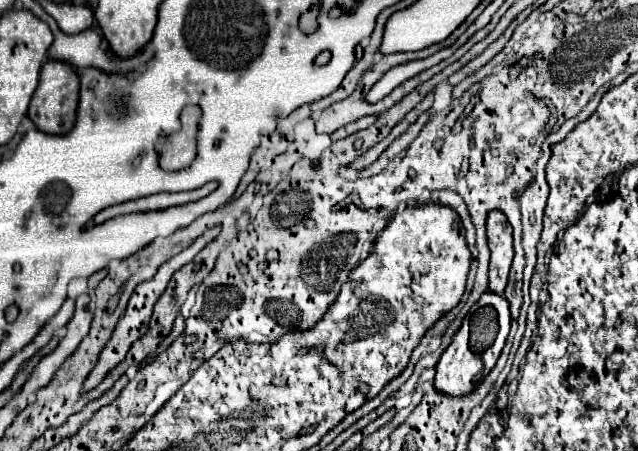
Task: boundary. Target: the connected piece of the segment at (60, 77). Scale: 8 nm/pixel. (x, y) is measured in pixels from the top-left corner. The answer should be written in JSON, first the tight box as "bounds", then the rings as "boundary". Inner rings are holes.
{"bounds":[28,60,78,134],"boundary":[[[48,60],[40,70],[40,82],[36,92],[32,94],[28,116],[36,124],[38,130],[46,134],[66,134],[76,120],[76,106],[78,106],[78,74],[72,70],[70,64],[60,60]]]}

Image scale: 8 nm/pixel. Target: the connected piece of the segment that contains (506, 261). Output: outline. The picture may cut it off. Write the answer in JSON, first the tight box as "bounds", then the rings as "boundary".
{"bounds":[488,210,514,294],"boundary":[[[500,210],[488,214],[488,246],[490,246],[490,290],[502,294],[508,282],[508,272],[514,256],[512,248],[512,226]]]}

